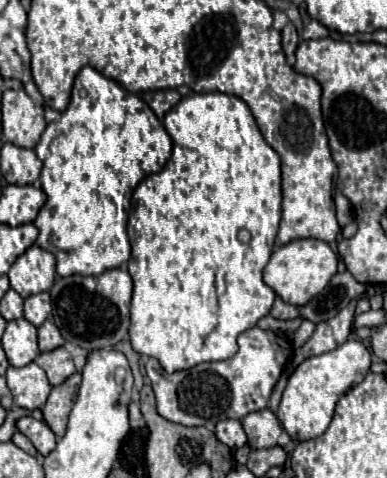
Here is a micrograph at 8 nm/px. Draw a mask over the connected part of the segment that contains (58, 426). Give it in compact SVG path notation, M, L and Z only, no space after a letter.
M72 374L62 386L52 388L48 402L42 408L44 422L50 426L50 430L56 434L56 438L62 438L66 432L68 424L68 414L78 398L78 388L80 388L80 374Z

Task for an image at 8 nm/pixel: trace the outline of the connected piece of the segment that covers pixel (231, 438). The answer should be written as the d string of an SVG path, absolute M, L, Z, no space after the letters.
M226 420L226 422L218 422L216 426L216 438L226 444L228 448L236 450L236 448L242 448L248 444L246 440L246 432L240 424L240 420Z

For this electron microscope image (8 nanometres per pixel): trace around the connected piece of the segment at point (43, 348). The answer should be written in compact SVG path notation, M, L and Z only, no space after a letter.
M46 320L38 328L38 344L40 344L40 352L52 352L52 350L64 346L64 338L52 320Z

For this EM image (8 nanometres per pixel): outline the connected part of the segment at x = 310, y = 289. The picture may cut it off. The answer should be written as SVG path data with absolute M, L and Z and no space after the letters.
M300 238L292 240L284 246L278 246L266 268L264 268L264 282L274 288L274 292L290 304L306 304L314 294L320 294L332 280L332 276L338 272L338 256L324 240L316 238Z

